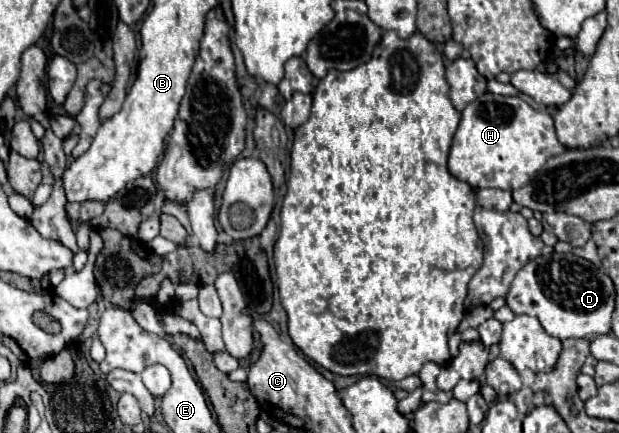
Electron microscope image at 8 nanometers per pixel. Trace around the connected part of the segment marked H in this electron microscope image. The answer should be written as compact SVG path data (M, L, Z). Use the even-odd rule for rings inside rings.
M484 93L462 111L462 121L448 157L448 169L456 179L470 183L474 189L498 187L512 191L526 185L550 157L562 151L564 147L556 139L548 113L536 111L520 97Z

